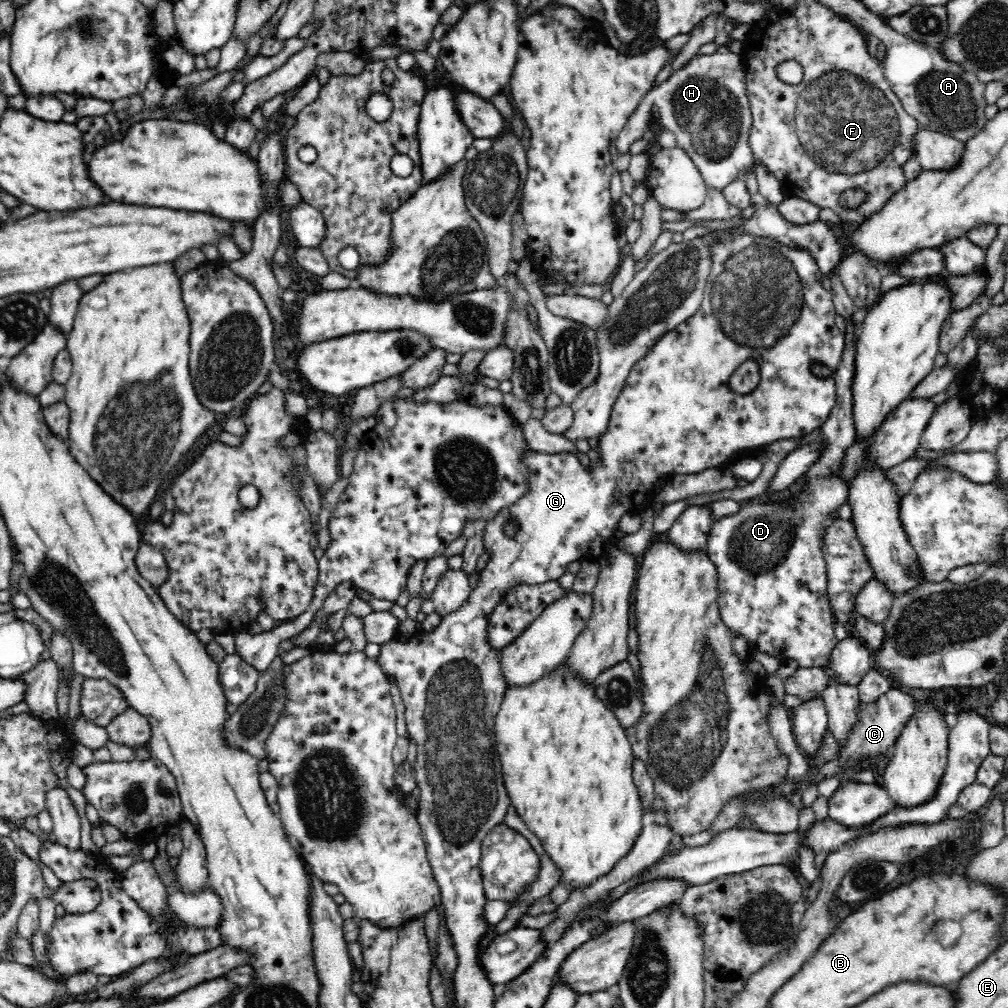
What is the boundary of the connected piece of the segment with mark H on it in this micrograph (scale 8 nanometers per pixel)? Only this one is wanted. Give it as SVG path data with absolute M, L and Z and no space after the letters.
M724 51L709 56L699 55L644 95L614 143L616 148L620 154L629 152L634 142L644 138L654 105L660 114L659 121L676 136L677 146L691 156L707 188L721 191L742 168L754 163L748 143L753 119L744 78L744 64Z

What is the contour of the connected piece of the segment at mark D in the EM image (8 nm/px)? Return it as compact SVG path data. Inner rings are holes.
M851 316L841 320L844 332L844 352L835 372L837 401L828 420L821 426L820 439L825 442L824 452L814 468L805 476L804 494L794 497L792 502L752 502L744 503L740 512L734 516L724 516L711 526L707 539L706 553L718 571L718 605L724 624L734 635L742 634L752 648L766 652L781 662L794 658L800 667L820 667L831 656L834 644L833 612L827 595L827 566L823 557L823 542L820 529L832 512L839 510L848 502L849 486L837 478L837 470L848 446L857 438L853 415L853 376L855 373L855 354L857 336Z

